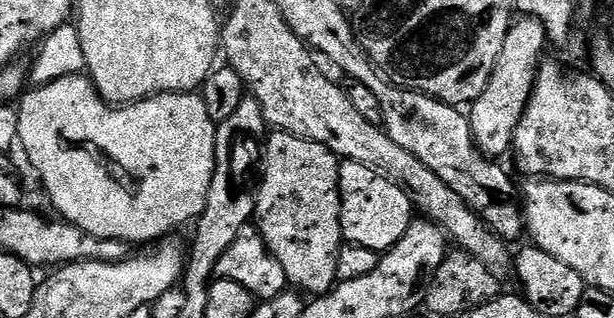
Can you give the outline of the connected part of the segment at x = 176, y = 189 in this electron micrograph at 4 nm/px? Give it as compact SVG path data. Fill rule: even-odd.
M77 75L74 77L62 77L49 85L37 85L29 88L27 92L19 98L18 112L20 122L18 131L20 139L19 148L24 148L24 153L28 156L30 164L36 168L36 173L40 176L40 181L44 184L44 189L48 192L48 197L52 200L52 205L57 209L59 216L65 222L76 225L82 231L94 235L101 241L102 239L114 239L125 243L132 241L157 242L169 236L171 229L176 229L179 225L195 222L200 213L206 207L206 195L210 191L210 183L214 175L214 143L216 142L217 122L206 115L206 103L203 96L195 92L190 93L161 93L155 97L148 97L144 101L134 101L130 105L113 107L100 96L95 85L87 76Z

